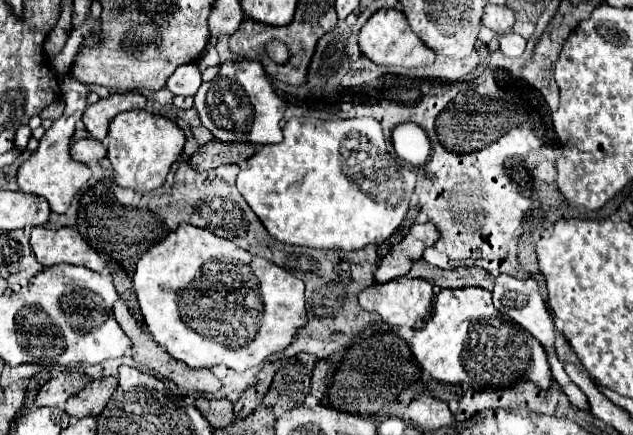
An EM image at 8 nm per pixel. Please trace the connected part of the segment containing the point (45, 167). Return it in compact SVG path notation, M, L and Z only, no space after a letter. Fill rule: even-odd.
M65 76L63 82L61 82L61 94L67 102L65 106L65 112L61 118L57 118L53 122L53 126L45 132L45 136L39 140L39 148L35 154L31 154L17 170L17 184L19 184L19 190L23 192L29 192L29 194L37 194L37 196L43 196L51 210L57 212L57 214L65 214L67 208L71 206L71 200L75 198L75 194L81 190L81 186L91 178L91 170L89 166L81 164L81 162L75 162L69 154L69 144L71 144L71 136L75 132L75 124L77 120L81 118L83 110L87 108L87 94L89 94L89 88L71 78L71 76Z

